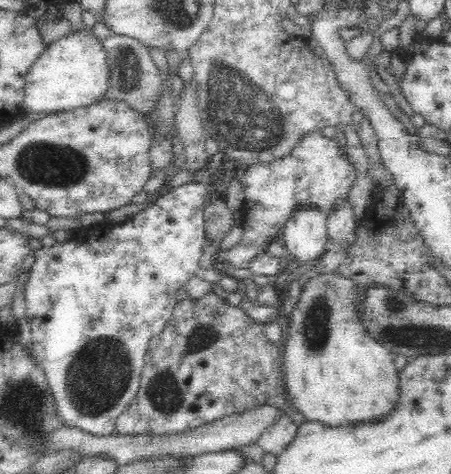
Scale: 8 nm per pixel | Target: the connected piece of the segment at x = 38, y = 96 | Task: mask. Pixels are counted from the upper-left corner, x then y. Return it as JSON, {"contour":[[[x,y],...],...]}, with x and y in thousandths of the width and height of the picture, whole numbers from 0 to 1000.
{"contour":[[[195,61],[160,65],[104,95],[64,141],[55,160],[49,236],[104,241],[222,213],[239,184],[239,156],[235,110],[224,84]]]}

